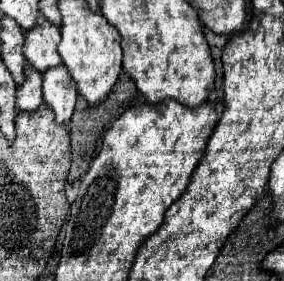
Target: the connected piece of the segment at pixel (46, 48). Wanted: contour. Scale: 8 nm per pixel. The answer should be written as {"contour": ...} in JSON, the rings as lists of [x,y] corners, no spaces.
{"contour":[[[39,17],[39,25],[35,25],[33,31],[25,33],[23,55],[31,63],[31,67],[35,67],[39,73],[43,73],[61,63],[61,55],[57,51],[59,41],[61,41],[59,29],[51,23],[47,23],[47,19]]]}

